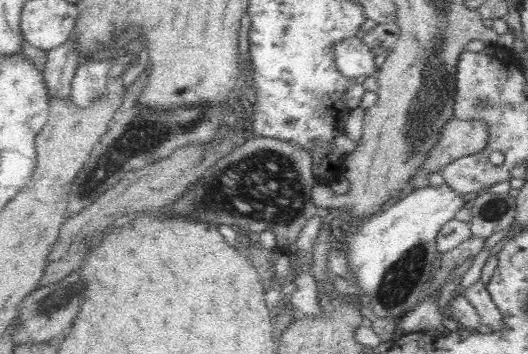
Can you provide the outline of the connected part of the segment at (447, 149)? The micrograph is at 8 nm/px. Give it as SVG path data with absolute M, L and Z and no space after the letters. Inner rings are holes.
M453 116L442 128L435 146L423 166L410 178L412 191L429 185L429 176L441 173L459 158L481 152L488 143L488 126L484 120L459 120Z

